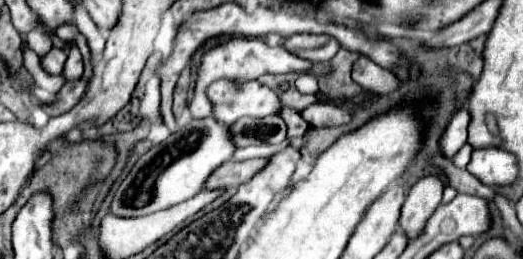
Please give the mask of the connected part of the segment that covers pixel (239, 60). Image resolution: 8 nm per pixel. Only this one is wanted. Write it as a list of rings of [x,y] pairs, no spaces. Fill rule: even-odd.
[[[234,37],[226,43],[216,45],[214,49],[206,51],[202,55],[200,61],[200,71],[198,71],[198,81],[196,81],[196,91],[194,91],[194,99],[190,101],[190,111],[196,119],[202,117],[210,117],[214,113],[214,105],[212,101],[206,97],[206,89],[210,87],[210,83],[218,81],[218,79],[228,79],[234,81],[238,85],[244,85],[248,79],[258,79],[260,75],[266,73],[274,73],[274,75],[282,75],[282,73],[302,73],[308,71],[312,67],[310,61],[302,61],[300,57],[294,57],[294,53],[286,51],[284,47],[268,47],[264,45],[260,39],[246,39],[246,37]]]

